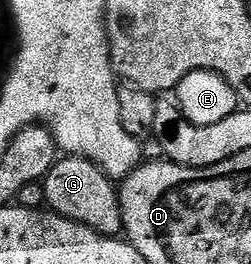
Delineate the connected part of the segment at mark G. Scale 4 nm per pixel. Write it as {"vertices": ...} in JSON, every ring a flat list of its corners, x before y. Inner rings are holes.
{"vertices":[[64,155,56,159,55,165,51,167,49,174,43,177,41,183,47,199,46,207,55,215,92,228,102,236,119,238,124,235,116,181,103,173,92,160]]}

